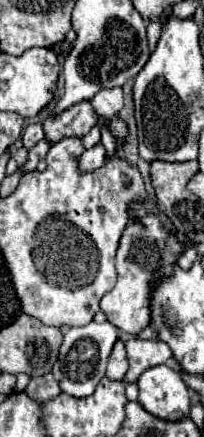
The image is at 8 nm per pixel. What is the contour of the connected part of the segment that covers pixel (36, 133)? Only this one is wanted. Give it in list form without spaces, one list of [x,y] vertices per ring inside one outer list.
[[[31,123],[25,127],[23,131],[23,145],[27,149],[31,149],[37,141],[41,141],[45,137],[45,131],[43,131],[43,125],[41,123]]]

